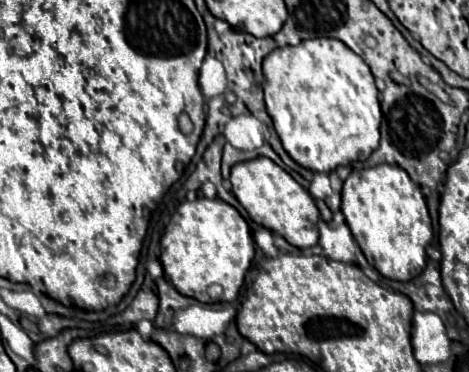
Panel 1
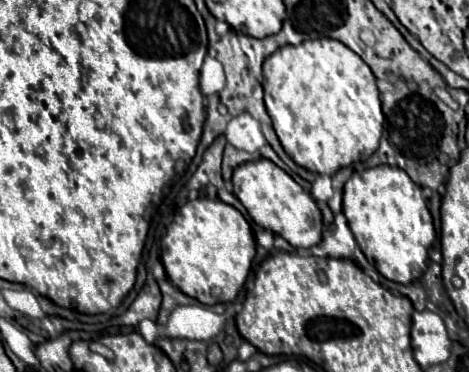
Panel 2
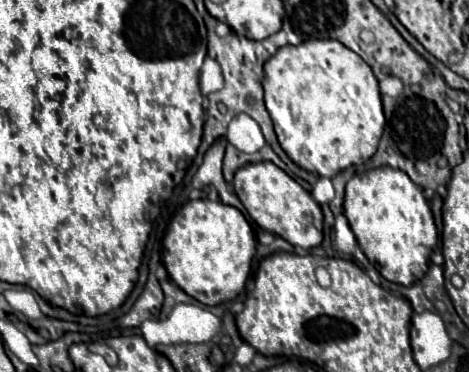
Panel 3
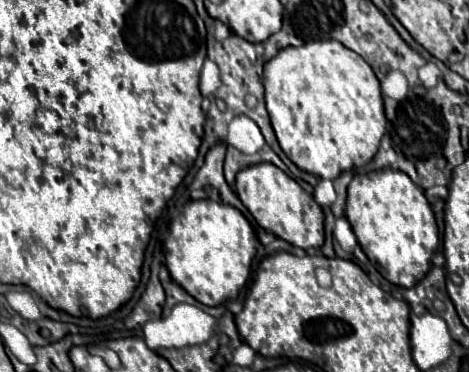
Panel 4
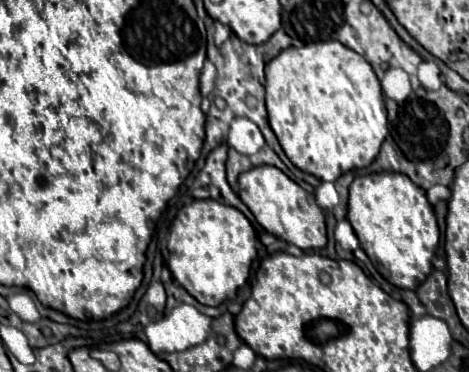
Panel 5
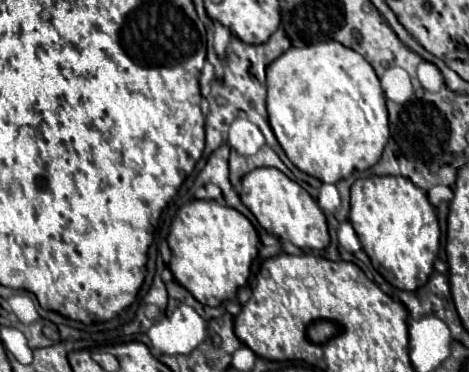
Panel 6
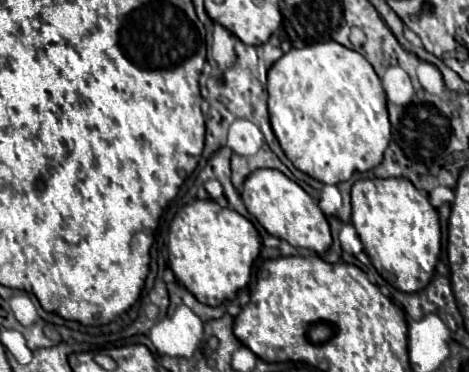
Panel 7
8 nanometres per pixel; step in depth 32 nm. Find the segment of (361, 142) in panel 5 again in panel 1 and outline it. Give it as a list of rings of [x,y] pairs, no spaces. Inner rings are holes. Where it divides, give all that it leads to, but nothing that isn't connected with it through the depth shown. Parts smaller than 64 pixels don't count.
[[[312,38],[302,40],[296,46],[276,48],[264,58],[264,100],[274,128],[280,136],[284,150],[294,162],[314,172],[332,172],[336,166],[346,166],[350,162],[364,162],[376,148],[380,140],[380,102],[378,88],[368,64],[352,52],[344,42],[336,38]]]

